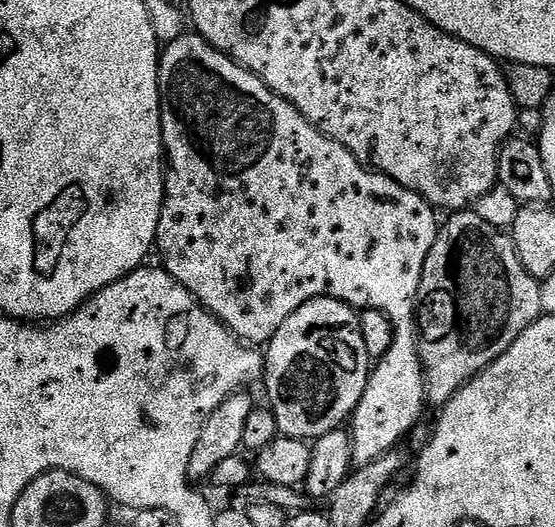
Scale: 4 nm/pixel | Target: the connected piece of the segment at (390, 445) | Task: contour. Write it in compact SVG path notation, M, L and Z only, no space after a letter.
M185 33L181 37L177 37L173 42L166 44L162 48L159 56L159 108L161 109L161 129L163 130L163 153L165 156L165 174L163 177L163 208L161 209L161 217L157 225L157 255L161 260L163 270L169 272L182 287L189 289L191 296L197 300L206 311L211 312L216 319L219 319L227 326L227 330L235 336L236 339L247 345L266 345L271 342L272 337L277 333L277 329L281 329L281 325L285 325L285 321L289 321L289 317L297 310L301 309L301 305L305 305L305 301L310 299L339 299L342 303L348 303L353 308L362 309L363 311L380 311L385 313L385 317L389 317L389 321L393 325L393 345L389 349L389 353L385 353L383 359L378 360L374 364L373 370L367 376L367 388L361 397L361 401L355 406L355 412L351 414L349 420L349 434L351 436L351 462L356 468L369 465L375 459L381 459L384 455L394 452L395 446L414 429L419 423L419 418L423 415L423 399L425 403L425 376L423 368L419 362L419 336L417 334L417 304L419 301L419 286L421 285L421 273L425 269L425 261L429 257L429 249L433 249L433 241L437 241L441 219L438 219L436 208L430 203L425 202L417 193L413 193L409 189L405 189L397 181L393 181L388 175L381 175L378 171L372 171L357 161L357 157L353 157L353 153L349 153L349 149L345 149L337 141L333 141L328 135L323 135L313 124L296 109L292 103L285 101L280 95L273 94L268 87L262 83L257 76L251 71L246 71L241 64L235 63L224 53L219 51L211 44L203 40L198 33Z

